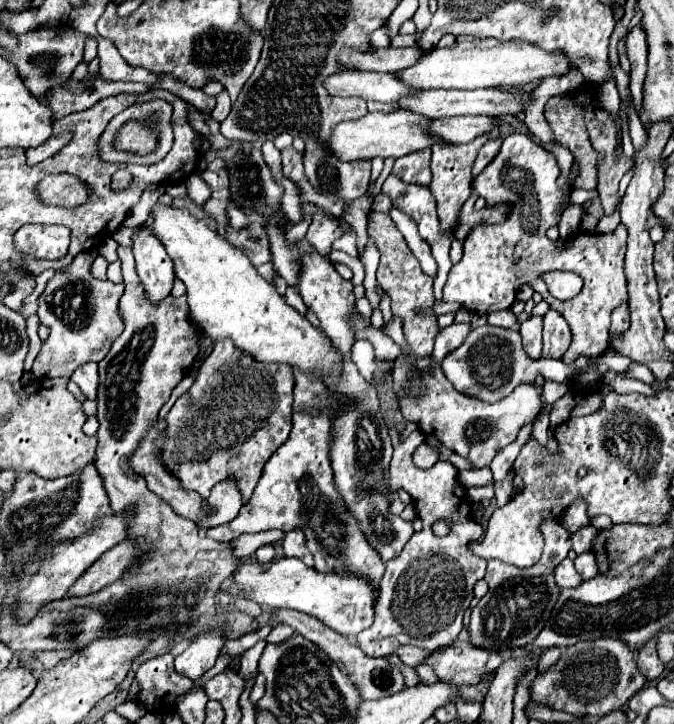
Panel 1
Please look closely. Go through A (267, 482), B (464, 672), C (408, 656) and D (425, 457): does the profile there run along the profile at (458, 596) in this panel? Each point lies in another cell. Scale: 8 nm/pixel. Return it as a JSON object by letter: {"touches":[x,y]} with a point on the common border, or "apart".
{"A":{"touches":[379,584]},"B":{"touches":[442,647]},"C":{"touches":[411,646]},"D":{"touches":[416,465]}}

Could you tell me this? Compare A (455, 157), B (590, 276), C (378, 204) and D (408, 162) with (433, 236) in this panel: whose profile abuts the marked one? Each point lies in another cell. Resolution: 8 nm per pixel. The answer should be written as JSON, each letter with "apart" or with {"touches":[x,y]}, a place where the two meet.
{"A":{"touches":[438,212]},"B":{"touches":[445,282]},"C":{"touches":[387,197]},"D":{"touches":[407,182]}}

